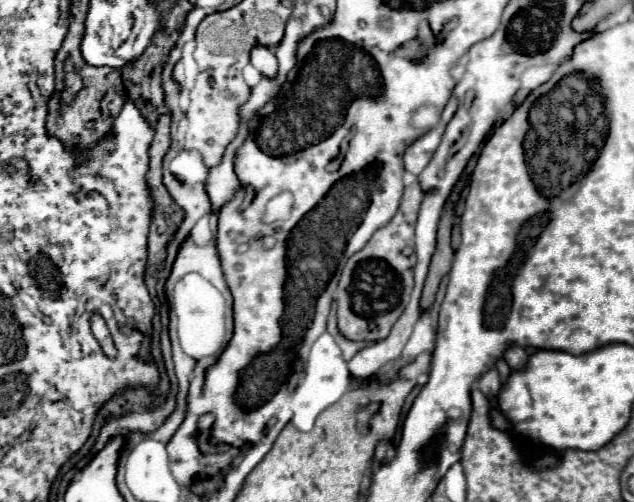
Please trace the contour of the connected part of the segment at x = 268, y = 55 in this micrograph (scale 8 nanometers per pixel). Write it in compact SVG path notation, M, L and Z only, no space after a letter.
M253 48L251 52L251 64L265 76L265 78L275 78L277 76L277 58L269 48Z

